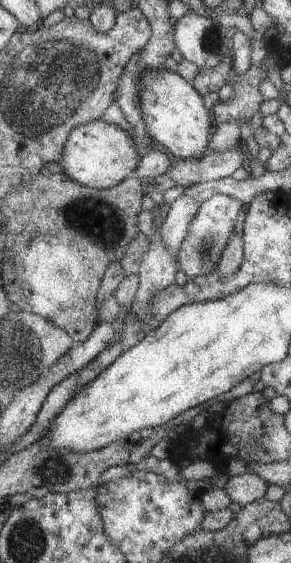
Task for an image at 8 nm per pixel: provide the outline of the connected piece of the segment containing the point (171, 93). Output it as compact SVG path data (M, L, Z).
M166 67L150 69L141 78L141 110L148 132L171 158L202 157L210 142L212 122L203 96L185 78Z

